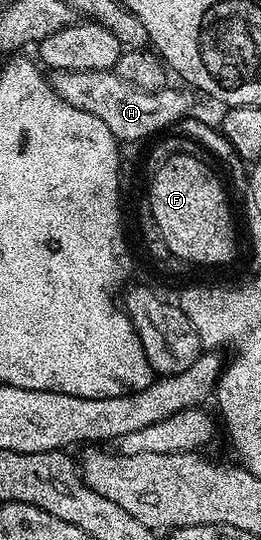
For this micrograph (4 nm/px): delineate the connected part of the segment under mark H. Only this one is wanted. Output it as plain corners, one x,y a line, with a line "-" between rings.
92,70
49,71
47,78
48,85
52,87
54,94
58,94
58,98
62,98
62,102
70,102
70,106
78,106
78,110
86,110
86,114
94,114
94,118
102,118
102,122
106,122
106,126
110,126
110,134
114,134
117,141
120,142
125,142
124,140
144,140
147,136
152,135
152,137
155,137
157,134
171,129
173,125
179,123
181,119
187,117
193,111
191,110
193,96
191,91
185,90
183,87
180,87
180,89
165,86
159,88
156,92
147,92
141,88
135,88
112,70
107,72
94,72

